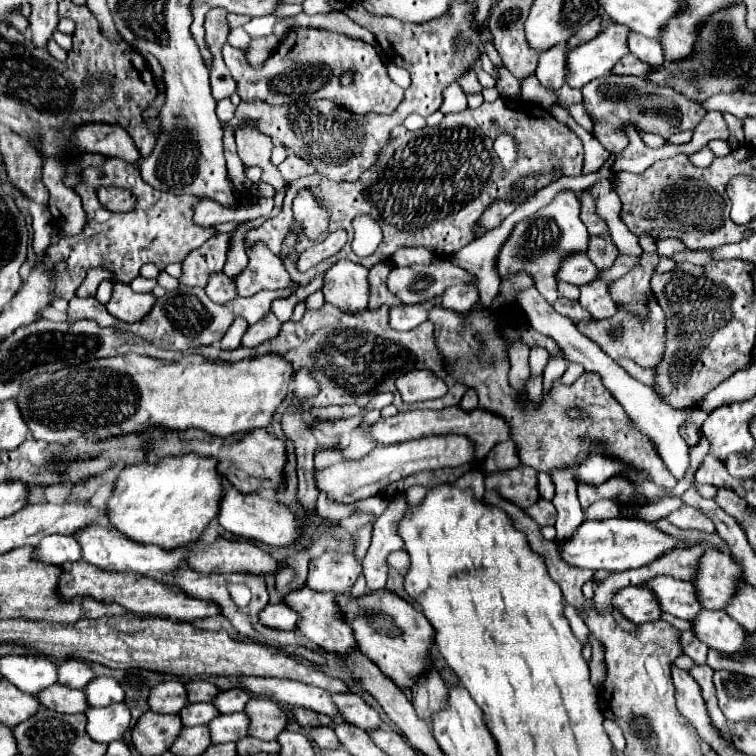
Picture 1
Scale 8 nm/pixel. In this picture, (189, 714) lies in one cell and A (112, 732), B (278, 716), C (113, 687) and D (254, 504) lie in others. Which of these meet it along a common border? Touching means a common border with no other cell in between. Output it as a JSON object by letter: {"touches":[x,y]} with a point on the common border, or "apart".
{"A":"apart","B":"apart","C":"apart","D":"apart"}

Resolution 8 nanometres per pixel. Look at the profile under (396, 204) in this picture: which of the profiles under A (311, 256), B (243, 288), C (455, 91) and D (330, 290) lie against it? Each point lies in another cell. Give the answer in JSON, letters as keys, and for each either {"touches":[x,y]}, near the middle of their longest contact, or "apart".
{"A":{"touches":[329,256]},"B":{"touches":[267,245]},"C":{"touches":[455,112]},"D":{"touches":[350,260]}}

